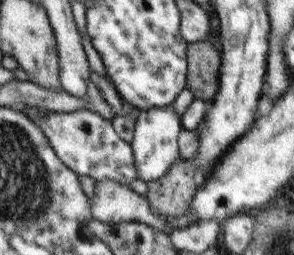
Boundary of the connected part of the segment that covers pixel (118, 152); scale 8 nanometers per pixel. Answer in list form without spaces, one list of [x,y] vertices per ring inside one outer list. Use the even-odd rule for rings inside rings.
[[[16,103],[16,109],[25,112],[45,133],[56,155],[72,171],[90,176],[96,181],[114,180],[128,186],[132,179],[139,179],[131,145],[118,136],[112,127],[112,121],[102,118],[97,112],[78,110],[72,113],[48,112],[41,114],[39,108]]]

